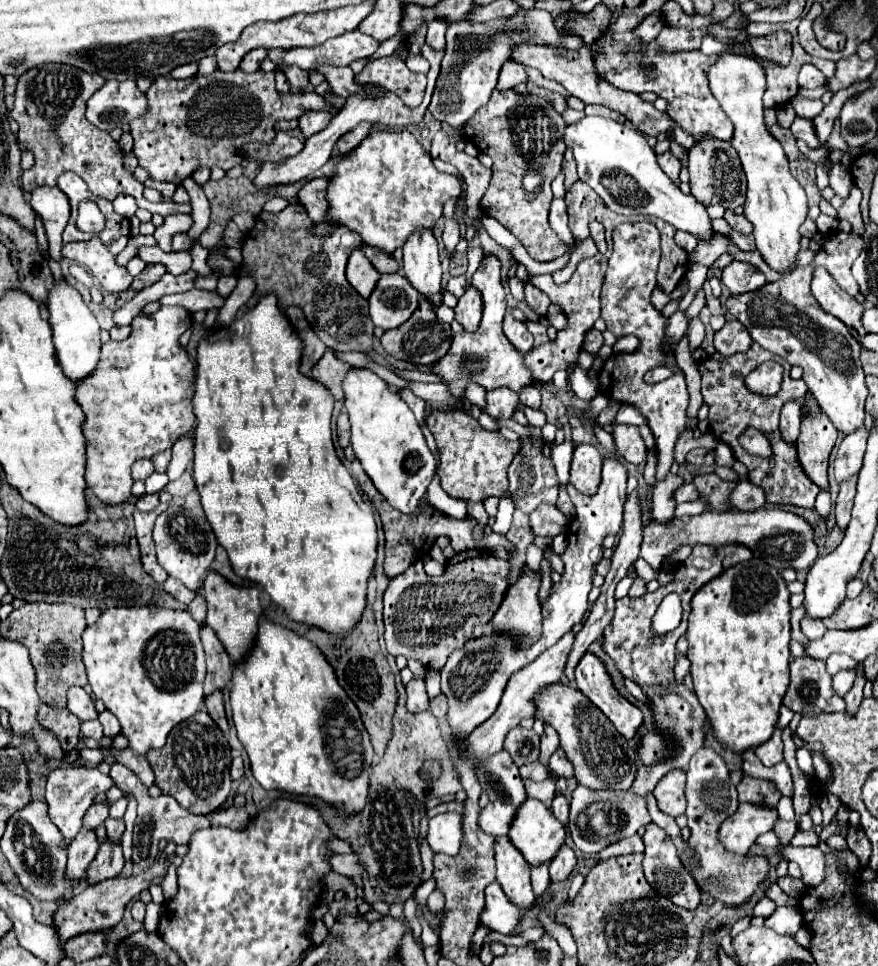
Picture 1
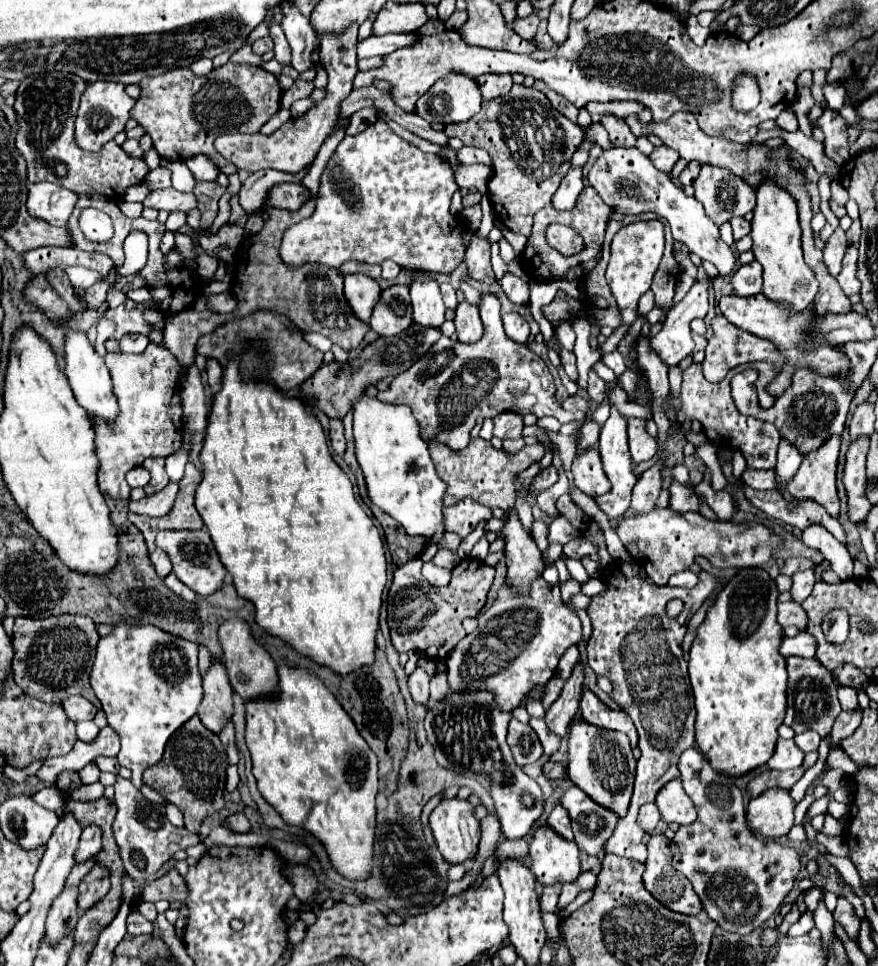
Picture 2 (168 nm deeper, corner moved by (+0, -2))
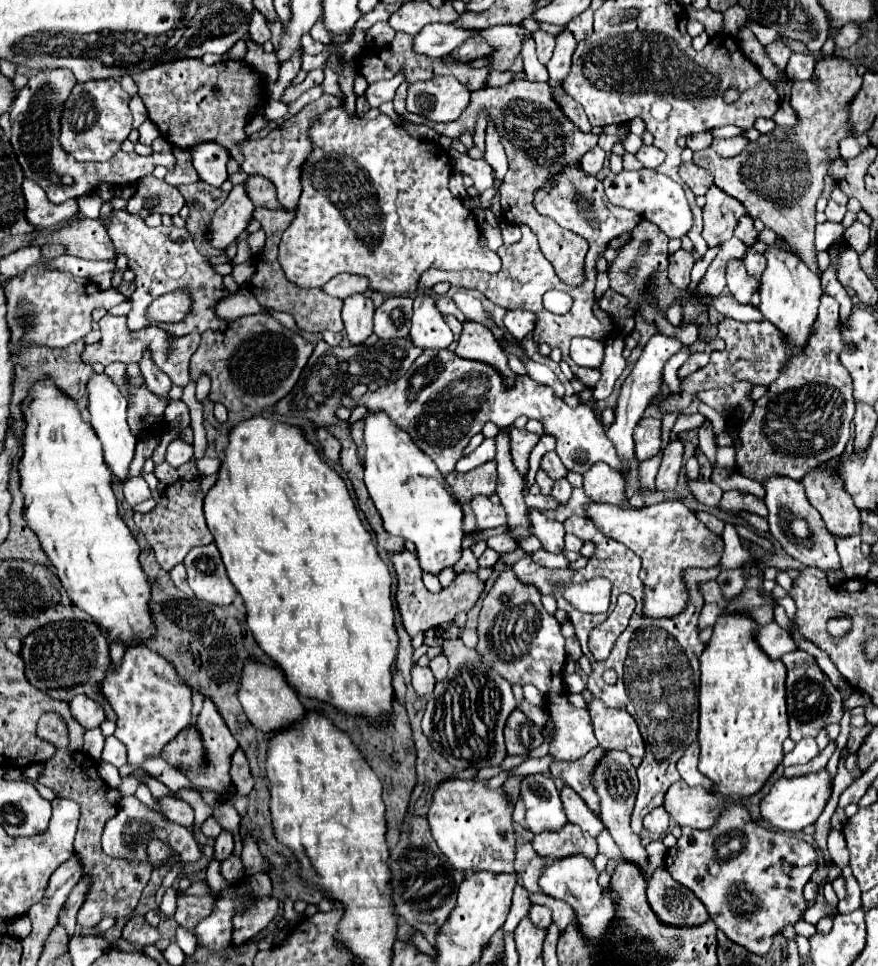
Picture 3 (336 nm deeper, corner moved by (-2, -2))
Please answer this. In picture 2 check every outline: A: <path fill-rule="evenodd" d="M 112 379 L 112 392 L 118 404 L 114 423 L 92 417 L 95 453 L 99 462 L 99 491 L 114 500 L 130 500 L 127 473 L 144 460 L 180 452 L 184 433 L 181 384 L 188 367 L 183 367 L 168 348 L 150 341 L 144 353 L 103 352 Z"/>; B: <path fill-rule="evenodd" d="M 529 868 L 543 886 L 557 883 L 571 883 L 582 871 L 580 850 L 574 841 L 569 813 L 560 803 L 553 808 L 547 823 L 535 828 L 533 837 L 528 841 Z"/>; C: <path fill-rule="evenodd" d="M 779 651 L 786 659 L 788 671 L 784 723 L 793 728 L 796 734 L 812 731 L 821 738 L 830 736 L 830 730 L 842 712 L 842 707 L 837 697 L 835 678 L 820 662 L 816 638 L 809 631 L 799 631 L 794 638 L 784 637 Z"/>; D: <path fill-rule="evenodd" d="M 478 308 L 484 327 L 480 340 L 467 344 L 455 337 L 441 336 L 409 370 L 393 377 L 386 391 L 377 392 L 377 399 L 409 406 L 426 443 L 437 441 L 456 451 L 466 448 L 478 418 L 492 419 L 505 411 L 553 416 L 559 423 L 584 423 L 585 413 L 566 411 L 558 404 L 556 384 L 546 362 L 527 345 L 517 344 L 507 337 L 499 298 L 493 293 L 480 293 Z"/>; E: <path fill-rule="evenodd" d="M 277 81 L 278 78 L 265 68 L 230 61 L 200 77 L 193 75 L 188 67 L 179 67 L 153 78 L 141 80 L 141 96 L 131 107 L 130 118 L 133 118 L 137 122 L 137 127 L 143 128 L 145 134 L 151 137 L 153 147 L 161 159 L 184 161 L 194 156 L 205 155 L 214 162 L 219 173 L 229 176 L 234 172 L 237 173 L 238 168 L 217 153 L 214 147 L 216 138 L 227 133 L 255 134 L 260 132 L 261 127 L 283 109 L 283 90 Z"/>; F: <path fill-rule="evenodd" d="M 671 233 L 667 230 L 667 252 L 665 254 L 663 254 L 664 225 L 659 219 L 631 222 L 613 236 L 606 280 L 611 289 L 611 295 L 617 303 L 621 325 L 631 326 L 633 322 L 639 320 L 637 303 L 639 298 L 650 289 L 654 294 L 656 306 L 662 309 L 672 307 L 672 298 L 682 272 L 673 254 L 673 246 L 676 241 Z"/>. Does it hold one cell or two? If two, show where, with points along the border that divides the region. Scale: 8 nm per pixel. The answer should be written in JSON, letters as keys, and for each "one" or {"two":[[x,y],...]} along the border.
{"A":"one","B":{"two":[[546,824],[566,839],[573,840]]},"C":{"two":[[818,656],[806,658],[791,655],[785,658]]},"D":"one","E":"one","F":{"two":[[663,254],[653,274],[651,288]]}}

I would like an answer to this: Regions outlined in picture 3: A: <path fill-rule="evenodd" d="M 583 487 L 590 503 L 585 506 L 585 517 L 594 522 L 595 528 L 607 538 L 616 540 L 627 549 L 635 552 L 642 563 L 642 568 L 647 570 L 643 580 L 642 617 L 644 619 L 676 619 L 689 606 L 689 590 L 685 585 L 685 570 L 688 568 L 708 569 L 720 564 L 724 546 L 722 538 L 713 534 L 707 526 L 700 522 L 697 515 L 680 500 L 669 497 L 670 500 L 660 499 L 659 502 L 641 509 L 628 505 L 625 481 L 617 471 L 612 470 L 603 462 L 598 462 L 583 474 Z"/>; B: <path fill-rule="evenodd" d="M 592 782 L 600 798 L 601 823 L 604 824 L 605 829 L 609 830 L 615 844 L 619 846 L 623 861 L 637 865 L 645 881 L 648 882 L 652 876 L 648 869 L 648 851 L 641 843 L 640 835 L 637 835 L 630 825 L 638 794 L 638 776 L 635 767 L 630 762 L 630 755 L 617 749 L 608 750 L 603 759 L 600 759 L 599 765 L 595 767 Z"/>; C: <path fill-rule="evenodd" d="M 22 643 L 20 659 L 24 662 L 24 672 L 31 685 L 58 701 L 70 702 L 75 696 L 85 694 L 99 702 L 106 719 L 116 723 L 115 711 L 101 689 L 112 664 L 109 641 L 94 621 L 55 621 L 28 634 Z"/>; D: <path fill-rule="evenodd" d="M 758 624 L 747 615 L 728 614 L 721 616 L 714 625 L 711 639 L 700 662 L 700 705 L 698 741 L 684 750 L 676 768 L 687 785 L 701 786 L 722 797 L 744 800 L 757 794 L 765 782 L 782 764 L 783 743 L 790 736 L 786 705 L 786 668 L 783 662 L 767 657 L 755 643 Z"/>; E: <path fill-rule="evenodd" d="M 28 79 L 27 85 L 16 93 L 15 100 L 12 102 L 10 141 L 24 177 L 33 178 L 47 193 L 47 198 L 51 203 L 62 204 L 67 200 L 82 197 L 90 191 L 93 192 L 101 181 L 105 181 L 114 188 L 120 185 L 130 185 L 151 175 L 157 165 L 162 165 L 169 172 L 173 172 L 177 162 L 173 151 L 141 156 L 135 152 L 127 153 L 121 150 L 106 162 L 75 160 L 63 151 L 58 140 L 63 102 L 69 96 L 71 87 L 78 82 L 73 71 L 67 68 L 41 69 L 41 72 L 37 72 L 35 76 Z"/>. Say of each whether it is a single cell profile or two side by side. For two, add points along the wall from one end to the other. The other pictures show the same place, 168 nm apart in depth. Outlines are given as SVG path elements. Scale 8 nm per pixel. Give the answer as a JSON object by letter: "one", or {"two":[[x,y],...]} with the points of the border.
{"A":{"two":[[590,502],[610,503],[624,507]]},"B":"one","C":"one","D":{"two":[[698,741],[699,756],[697,768],[710,782],[712,790]]},"E":"one"}

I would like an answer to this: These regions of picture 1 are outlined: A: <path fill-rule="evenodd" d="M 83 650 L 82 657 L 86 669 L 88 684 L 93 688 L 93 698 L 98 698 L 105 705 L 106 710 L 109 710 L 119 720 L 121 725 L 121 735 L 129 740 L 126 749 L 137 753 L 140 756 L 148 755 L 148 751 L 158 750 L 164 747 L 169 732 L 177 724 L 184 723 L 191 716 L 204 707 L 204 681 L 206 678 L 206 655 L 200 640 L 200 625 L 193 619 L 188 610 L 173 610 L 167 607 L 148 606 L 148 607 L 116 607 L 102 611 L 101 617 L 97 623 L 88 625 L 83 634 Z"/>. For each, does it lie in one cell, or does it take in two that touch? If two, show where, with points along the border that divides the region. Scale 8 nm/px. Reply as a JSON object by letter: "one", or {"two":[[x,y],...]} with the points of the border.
{"A":"one"}

